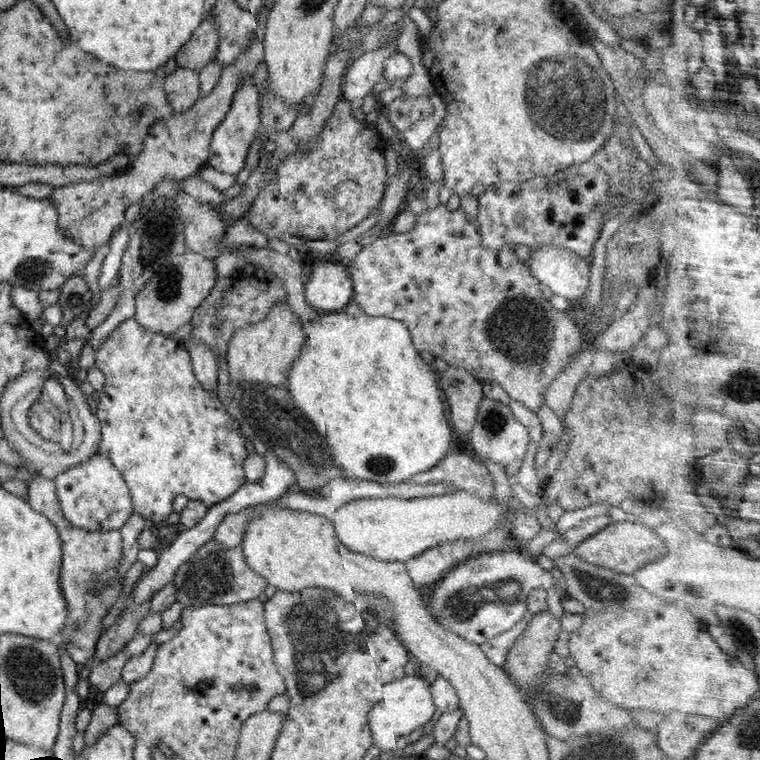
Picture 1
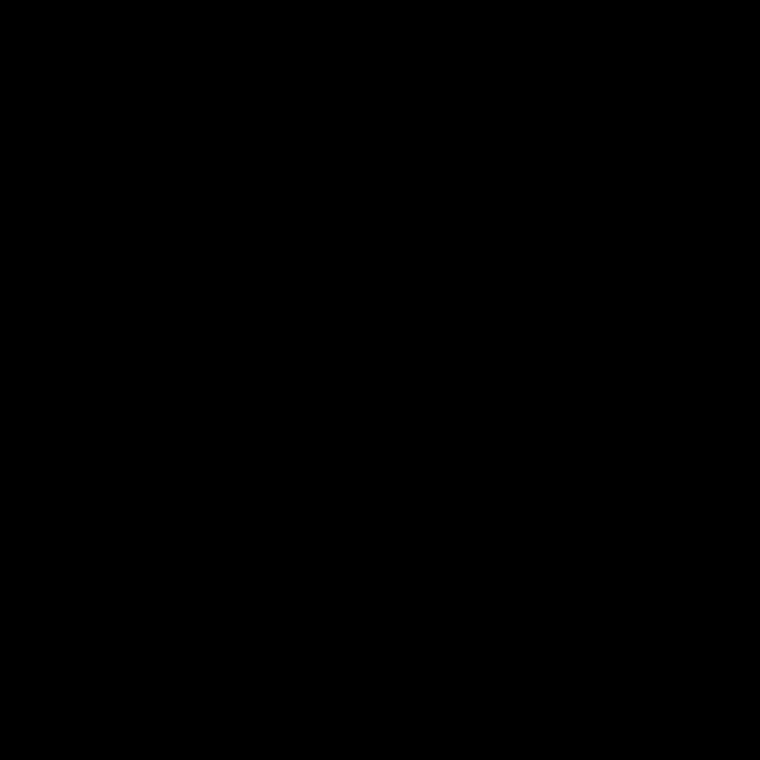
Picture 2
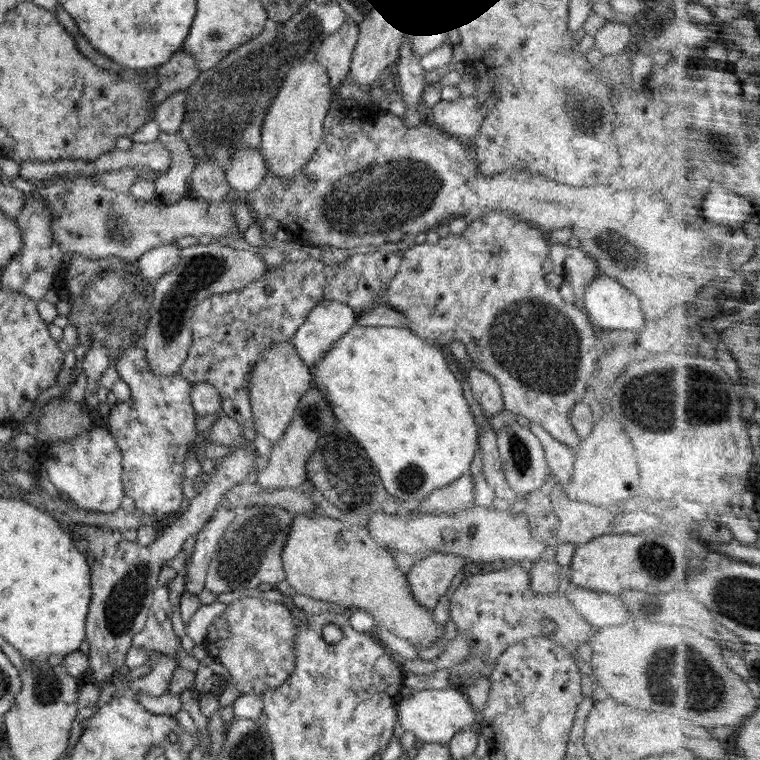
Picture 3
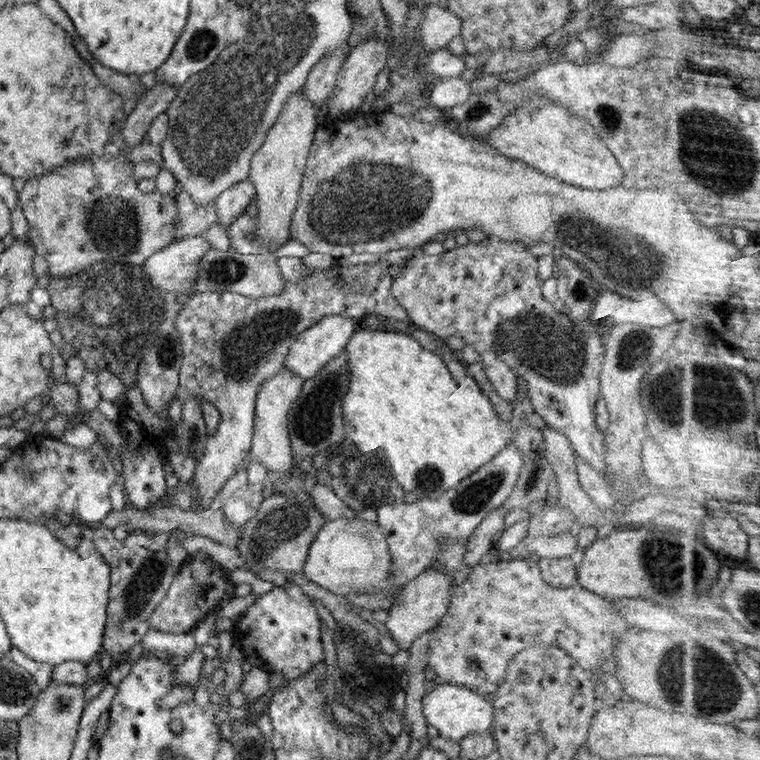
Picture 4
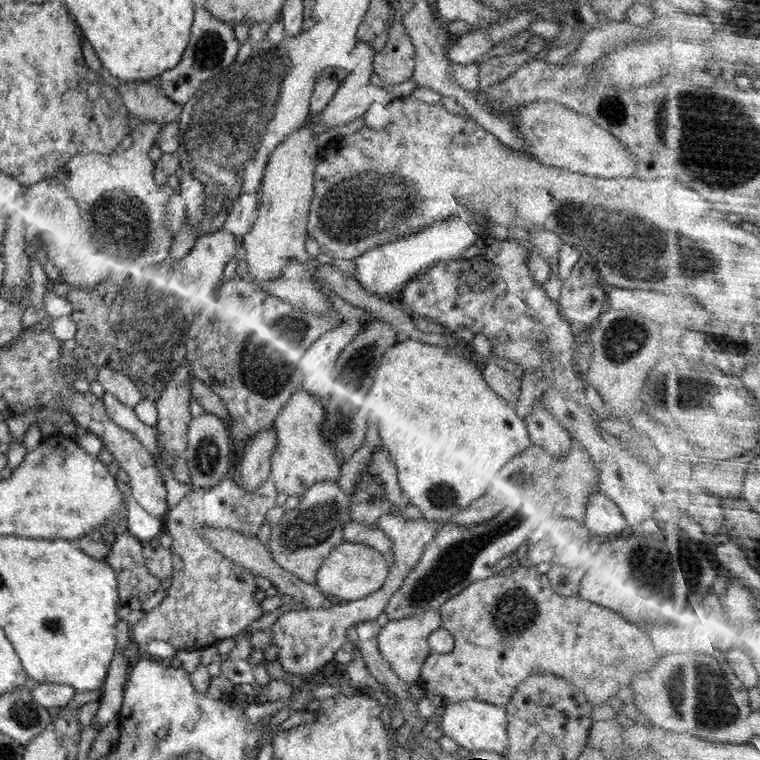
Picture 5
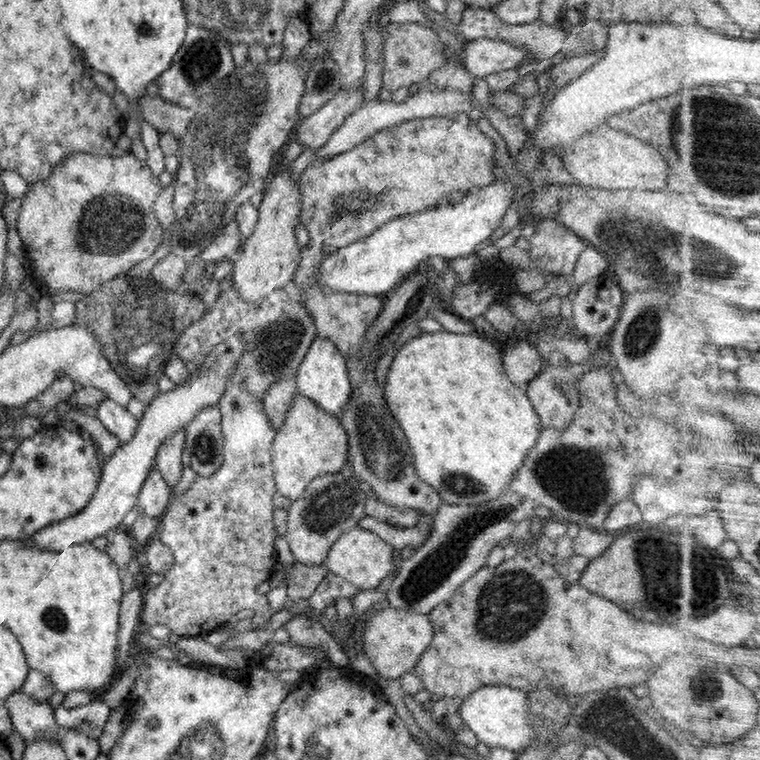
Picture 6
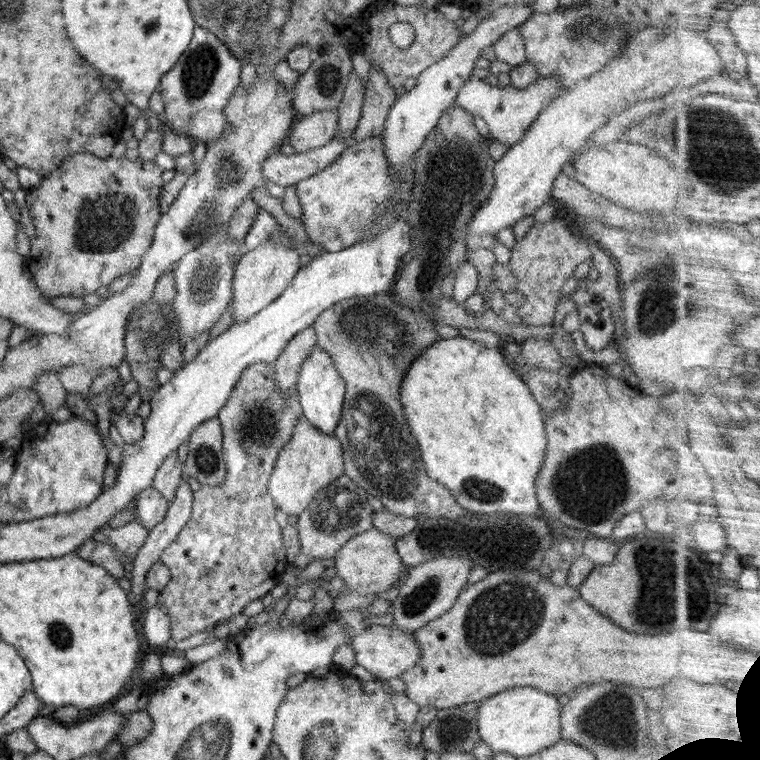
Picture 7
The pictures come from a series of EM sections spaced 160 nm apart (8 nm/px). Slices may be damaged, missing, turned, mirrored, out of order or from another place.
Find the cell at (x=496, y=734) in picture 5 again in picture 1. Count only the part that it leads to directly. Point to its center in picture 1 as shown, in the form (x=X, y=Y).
(x=395, y=710)

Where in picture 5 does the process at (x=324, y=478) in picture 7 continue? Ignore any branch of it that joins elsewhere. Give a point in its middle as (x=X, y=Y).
(x=303, y=457)

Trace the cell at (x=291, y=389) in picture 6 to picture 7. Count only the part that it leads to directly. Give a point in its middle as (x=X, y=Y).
(x=288, y=367)

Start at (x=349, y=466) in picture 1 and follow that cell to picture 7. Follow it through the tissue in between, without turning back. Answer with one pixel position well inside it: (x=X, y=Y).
(x=481, y=433)

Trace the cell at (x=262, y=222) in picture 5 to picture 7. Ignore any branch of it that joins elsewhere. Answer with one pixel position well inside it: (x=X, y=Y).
(x=262, y=275)

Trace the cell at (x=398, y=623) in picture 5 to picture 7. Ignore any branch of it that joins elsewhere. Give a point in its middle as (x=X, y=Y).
(x=388, y=653)

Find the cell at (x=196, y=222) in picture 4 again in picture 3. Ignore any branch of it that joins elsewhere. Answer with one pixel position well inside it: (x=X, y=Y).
(x=208, y=182)

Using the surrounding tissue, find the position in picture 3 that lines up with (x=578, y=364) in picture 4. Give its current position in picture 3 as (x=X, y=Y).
(x=570, y=368)

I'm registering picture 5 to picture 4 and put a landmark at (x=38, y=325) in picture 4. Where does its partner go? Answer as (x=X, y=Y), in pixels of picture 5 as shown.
(x=54, y=331)

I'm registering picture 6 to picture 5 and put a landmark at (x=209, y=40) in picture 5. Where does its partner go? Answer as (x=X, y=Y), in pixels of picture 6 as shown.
(x=204, y=40)

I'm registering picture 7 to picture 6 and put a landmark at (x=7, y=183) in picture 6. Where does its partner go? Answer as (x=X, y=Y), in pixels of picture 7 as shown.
(x=12, y=178)

